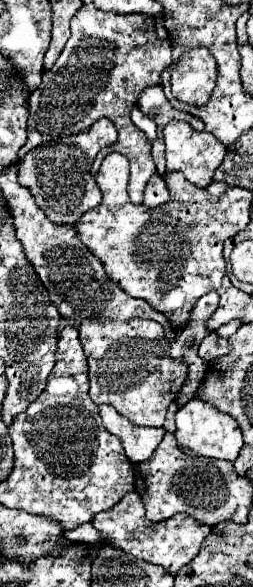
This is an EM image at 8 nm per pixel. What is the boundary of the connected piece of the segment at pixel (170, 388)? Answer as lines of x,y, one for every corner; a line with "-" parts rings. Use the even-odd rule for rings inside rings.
84,319
78,333
90,367
90,399
96,405
112,405
136,425
162,427
168,405
186,377
186,365
168,355
164,327
150,319
110,323

